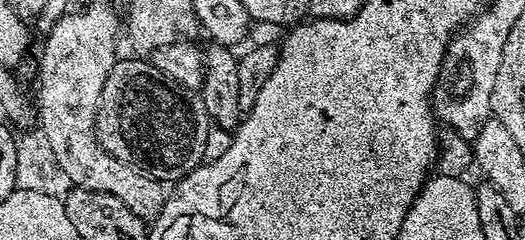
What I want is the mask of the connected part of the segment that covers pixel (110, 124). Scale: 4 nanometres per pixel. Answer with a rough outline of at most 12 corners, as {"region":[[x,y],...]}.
{"region":[[116,59],[95,136],[174,182],[204,163],[202,99]]}

